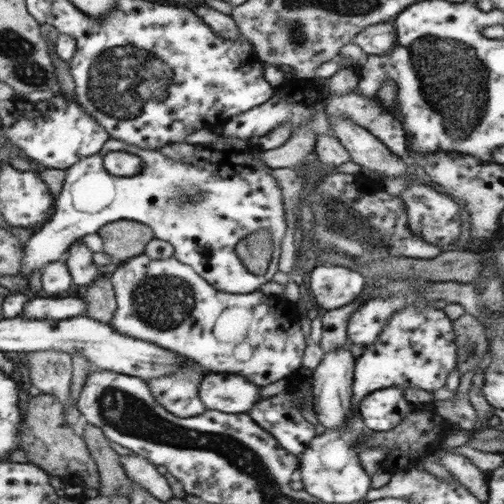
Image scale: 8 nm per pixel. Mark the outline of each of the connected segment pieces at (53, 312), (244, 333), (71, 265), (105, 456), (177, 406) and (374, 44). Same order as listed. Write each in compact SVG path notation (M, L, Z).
M39 294L27 300L18 316L33 320L65 320L85 315L86 310L86 302L80 297Z
M144 253L118 263L111 281L117 310L109 325L120 334L173 350L208 367L212 373L232 370L232 374L242 375L258 386L268 386L302 367L307 344L300 328L301 314L284 297L267 296L259 290L240 296L220 292L176 257L154 260Z
M76 240L63 258L72 277L72 284L88 286L101 276L100 268L94 263L94 252L83 242Z
M83 415L80 416L81 436L83 436L90 455L98 467L101 478L100 496L118 493L118 488L127 482L120 456L110 447L110 440L100 427L90 424Z
M178 368L168 376L158 376L146 380L154 401L158 401L164 409L178 418L188 418L202 414L207 408L198 396L200 381L204 374L194 368Z
M390 21L374 24L364 28L352 42L369 55L384 55L396 47L396 28Z

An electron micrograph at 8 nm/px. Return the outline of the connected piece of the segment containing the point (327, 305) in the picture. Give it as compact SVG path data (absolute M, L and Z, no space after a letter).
M321 264L310 272L310 288L321 312L351 304L367 282L360 272L338 265Z

